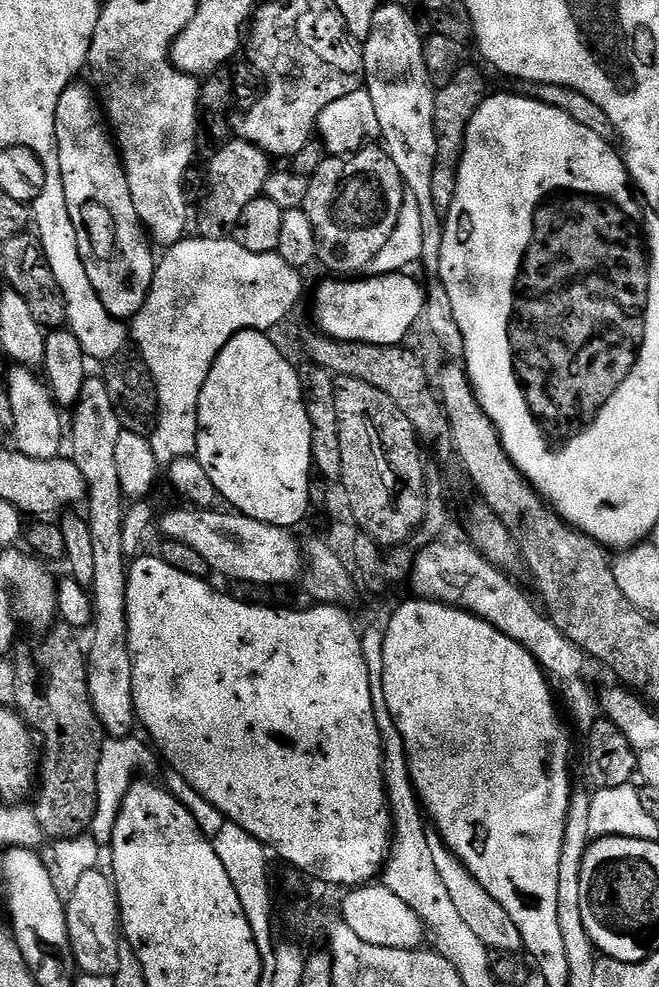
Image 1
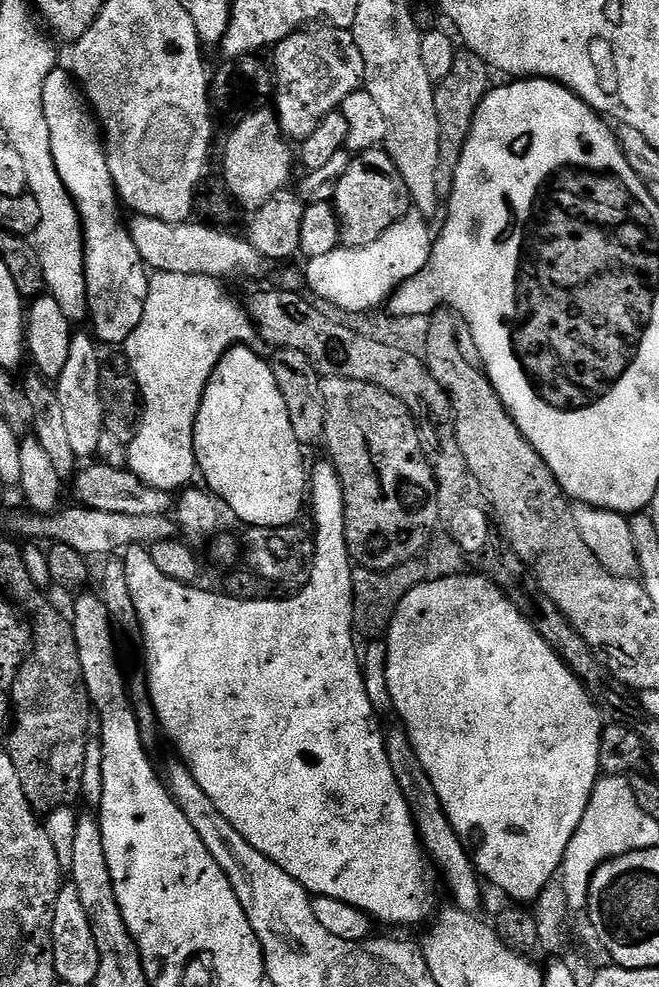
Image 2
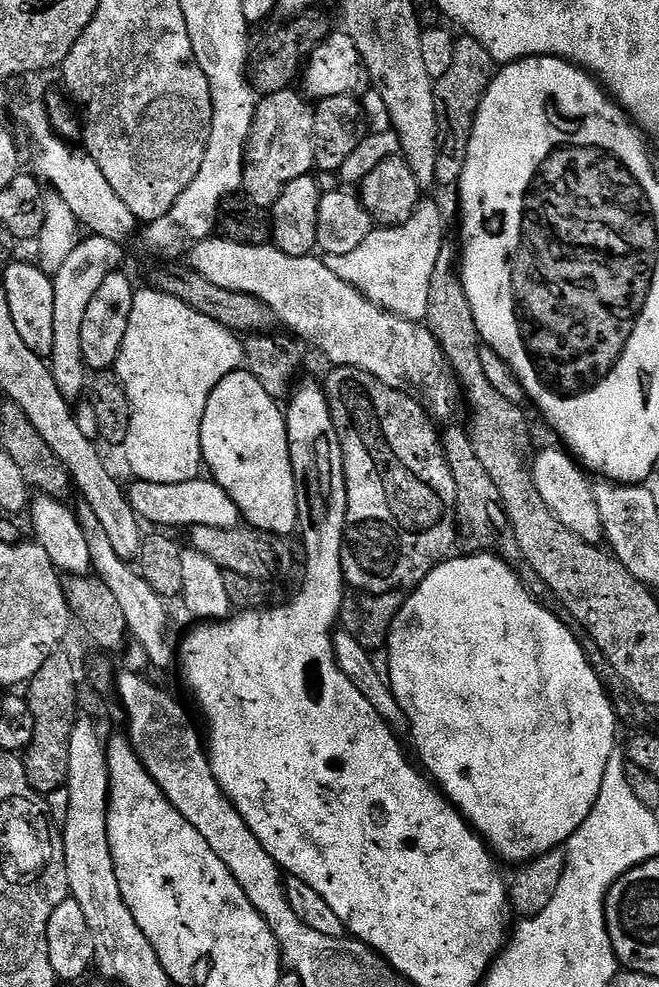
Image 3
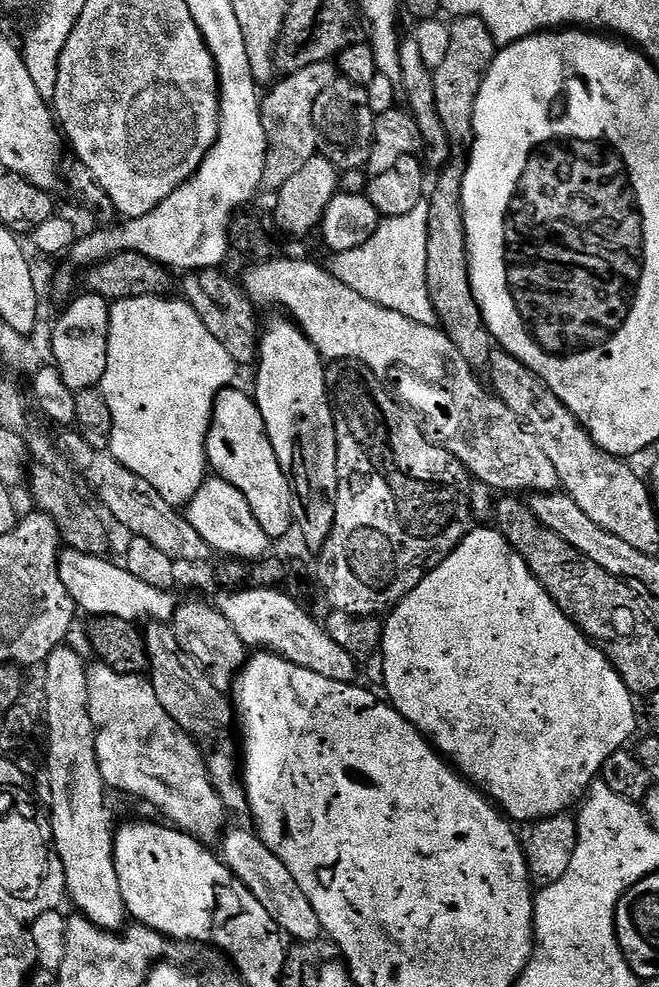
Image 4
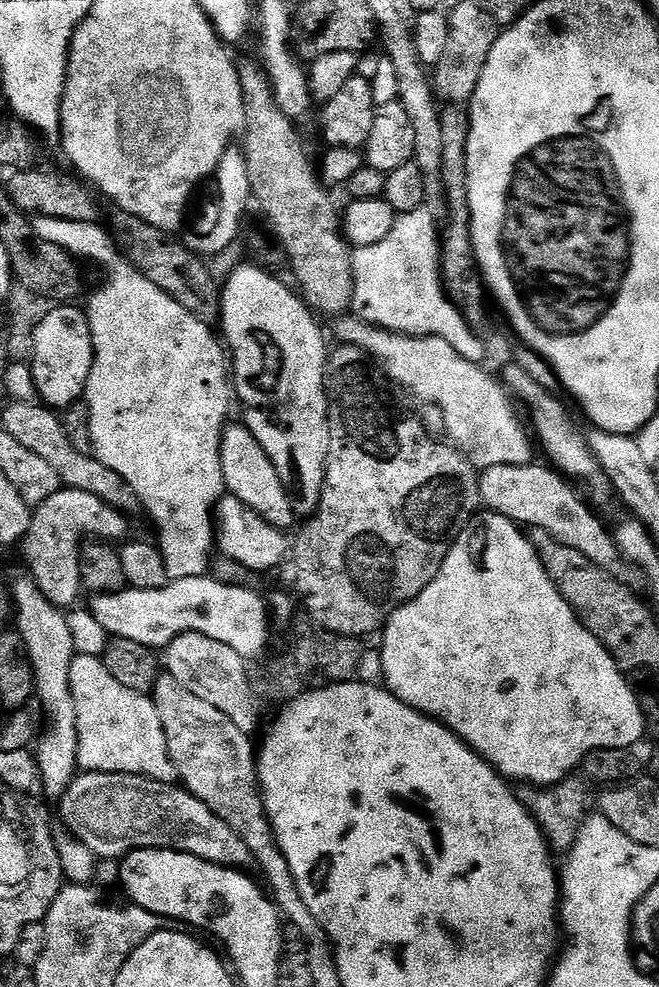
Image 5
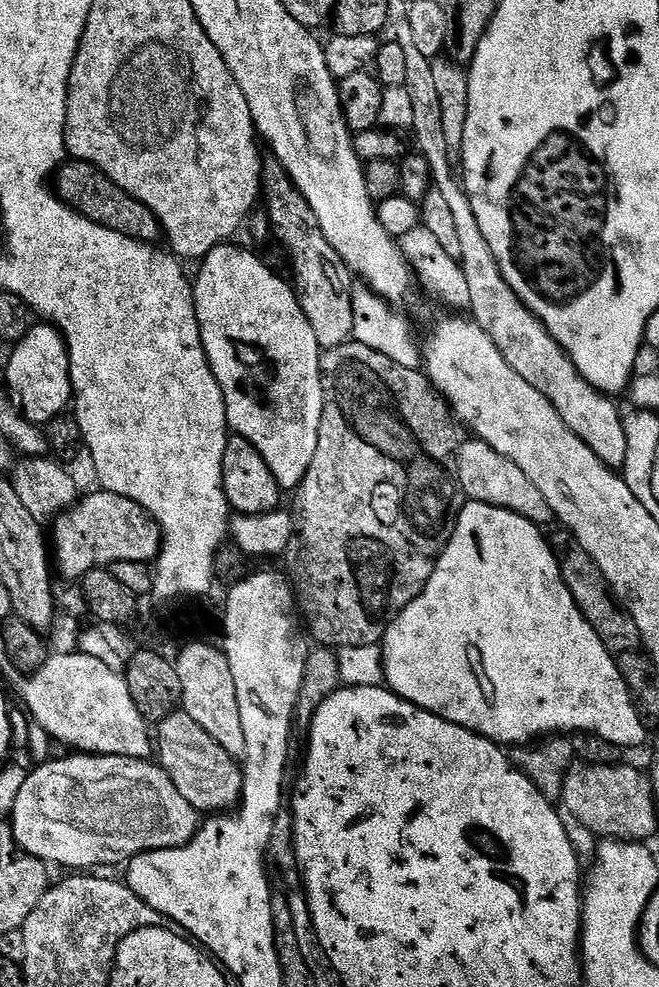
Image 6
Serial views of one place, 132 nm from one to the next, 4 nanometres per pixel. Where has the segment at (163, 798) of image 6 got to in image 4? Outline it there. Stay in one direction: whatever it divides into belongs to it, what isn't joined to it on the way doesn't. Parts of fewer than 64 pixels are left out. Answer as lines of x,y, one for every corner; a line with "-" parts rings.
229,827
222,836
223,864
248,887
250,894
254,894
258,902
262,902
262,906
266,906
270,918
274,918
274,922
285,937
293,936
291,939
296,942
316,942
316,939
321,939
322,929
318,922
318,914
314,914
310,898
302,894
302,886
294,882
294,874
290,874
290,870
282,866
282,862
260,841
255,831
247,832
244,828
231,828

